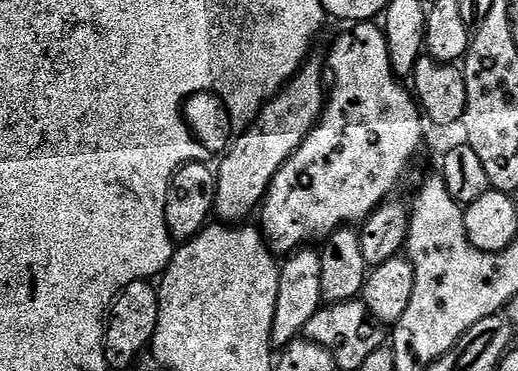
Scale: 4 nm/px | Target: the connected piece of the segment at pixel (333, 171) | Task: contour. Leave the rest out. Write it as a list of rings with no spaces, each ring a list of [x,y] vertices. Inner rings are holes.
[[[357,22],[352,25],[350,32],[345,32],[333,44],[333,49],[329,52],[329,64],[327,60],[327,99],[325,109],[321,111],[321,119],[318,120],[316,126],[311,130],[311,134],[297,148],[295,154],[291,156],[281,169],[275,174],[275,178],[271,182],[265,199],[259,208],[259,217],[265,226],[263,227],[263,235],[270,248],[274,253],[292,254],[302,246],[308,245],[309,240],[324,241],[342,226],[357,226],[369,219],[369,215],[376,208],[380,208],[386,200],[394,195],[393,192],[397,188],[397,183],[405,176],[405,171],[409,168],[409,163],[417,156],[417,151],[421,148],[421,139],[425,136],[426,121],[423,119],[423,113],[415,99],[414,93],[408,87],[405,88],[402,81],[393,73],[391,66],[391,58],[387,50],[387,38],[385,37],[384,27],[377,22]]]

